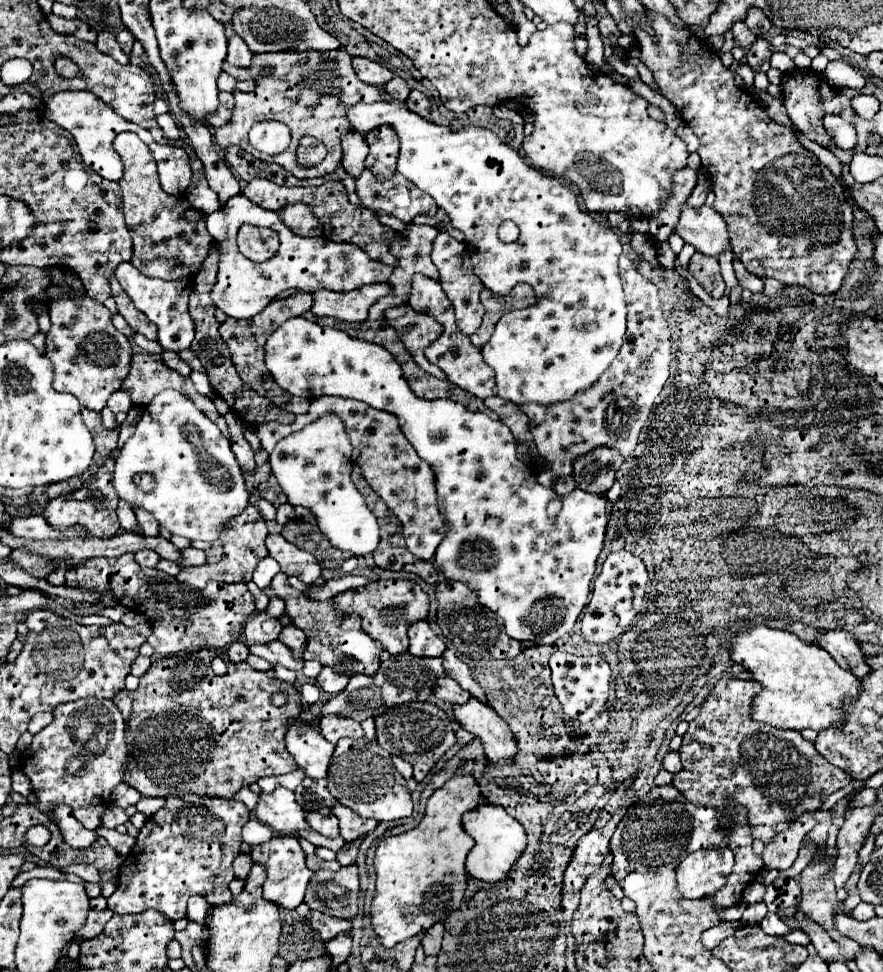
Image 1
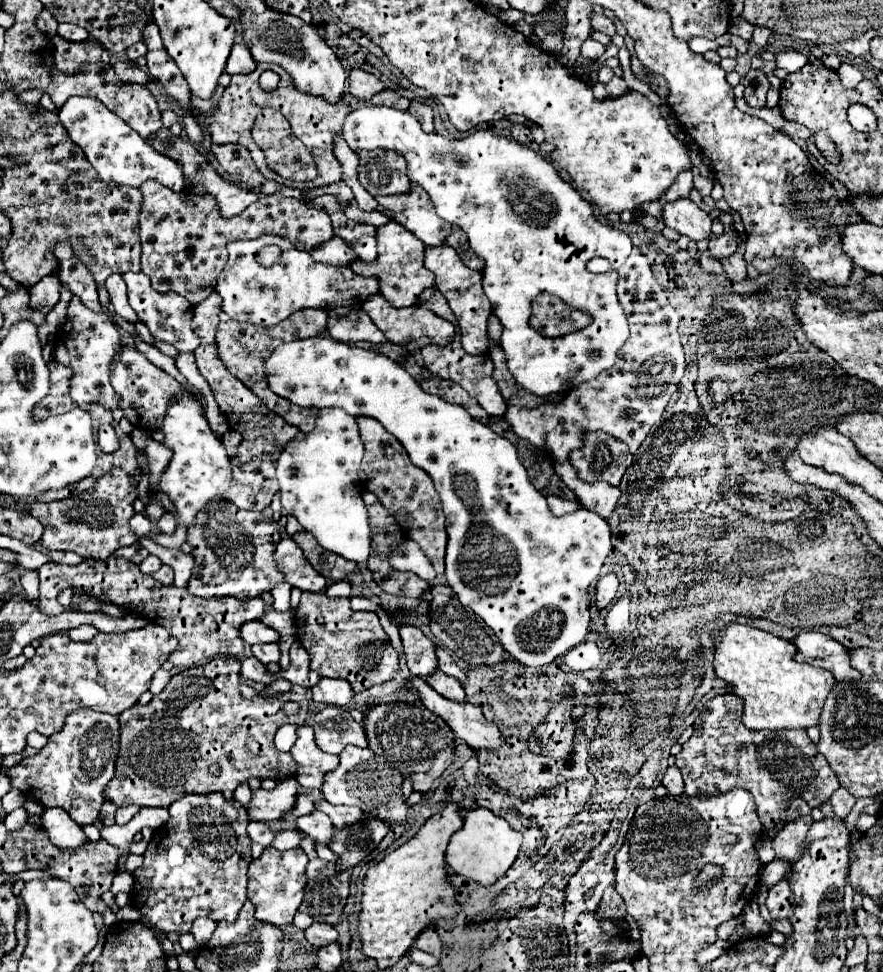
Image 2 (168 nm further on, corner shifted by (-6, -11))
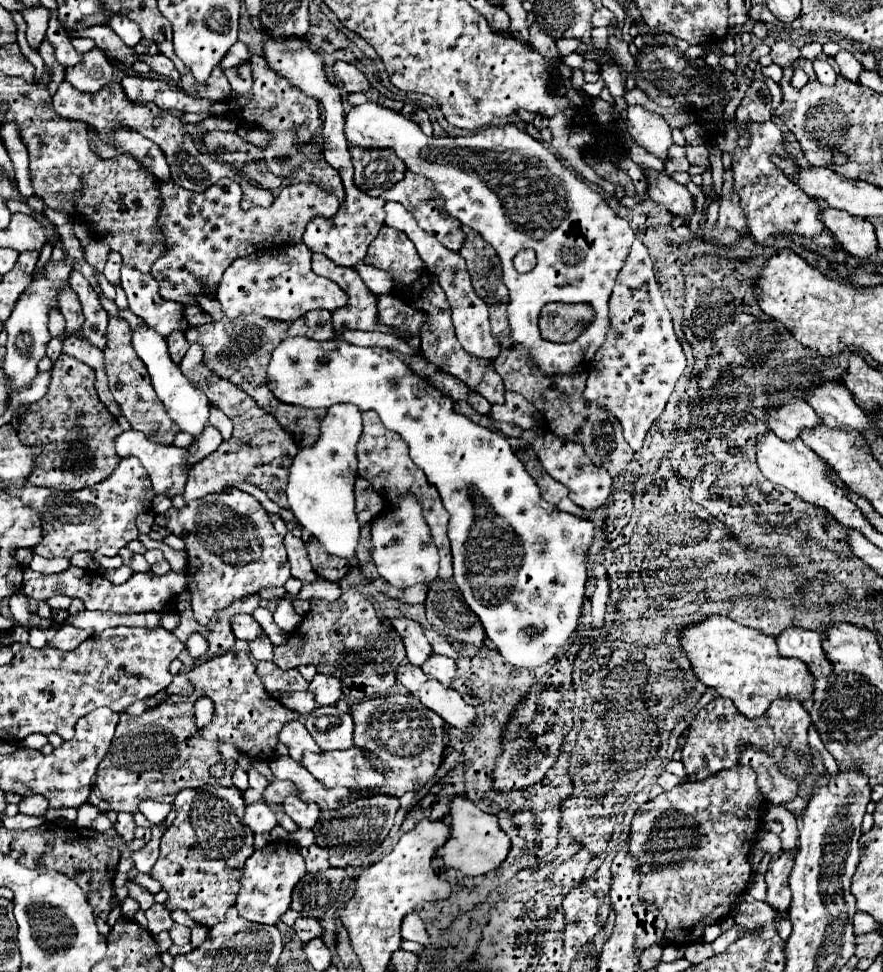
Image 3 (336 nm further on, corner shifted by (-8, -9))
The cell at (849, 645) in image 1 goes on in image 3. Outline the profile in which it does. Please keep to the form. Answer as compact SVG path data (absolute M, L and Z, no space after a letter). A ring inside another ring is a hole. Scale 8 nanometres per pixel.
M785 629L777 637L779 653L783 657L795 657L809 665L809 671L819 677L829 677L833 673L833 663L827 661L823 653L823 633L809 631L809 629Z

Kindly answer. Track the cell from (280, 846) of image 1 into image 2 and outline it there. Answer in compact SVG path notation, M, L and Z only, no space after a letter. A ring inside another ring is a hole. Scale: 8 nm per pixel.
M267 847L259 859L251 861L247 875L249 875L249 901L255 905L255 919L277 927L289 925L293 921L293 915L301 905L303 891L307 885L305 875L307 861L309 859L301 849L289 849L281 853L273 847Z

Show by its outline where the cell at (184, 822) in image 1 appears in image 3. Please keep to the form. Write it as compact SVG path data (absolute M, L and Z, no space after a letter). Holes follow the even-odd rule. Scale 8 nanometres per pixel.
M207 785L201 789L183 789L181 793L177 793L173 801L173 809L177 809L177 817L161 839L159 859L151 869L151 877L159 881L163 891L167 893L165 907L169 911L181 909L193 921L213 927L225 919L227 909L235 903L237 893L241 889L245 859L255 851L253 831L243 821L243 815L245 815L243 795L237 787L221 787L221 785Z

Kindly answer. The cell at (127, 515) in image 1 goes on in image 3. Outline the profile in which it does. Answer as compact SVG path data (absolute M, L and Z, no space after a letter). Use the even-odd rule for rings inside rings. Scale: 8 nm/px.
M143 513L137 517L137 529L139 533L149 533L153 529L153 519L155 519L155 513Z

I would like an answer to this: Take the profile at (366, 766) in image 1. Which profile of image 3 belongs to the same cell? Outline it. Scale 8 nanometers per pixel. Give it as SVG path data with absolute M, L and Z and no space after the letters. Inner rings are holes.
M349 747L345 751L329 751L329 753L305 753L301 765L317 779L321 781L327 789L335 787L345 787L349 791L371 791L377 789L385 783L385 775L377 771L375 767L375 757L367 753L365 749L359 747Z

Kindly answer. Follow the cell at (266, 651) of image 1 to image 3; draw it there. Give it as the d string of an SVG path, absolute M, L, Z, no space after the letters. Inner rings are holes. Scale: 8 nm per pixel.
M261 635L255 641L251 641L249 649L257 661L273 661L273 643L267 635Z

